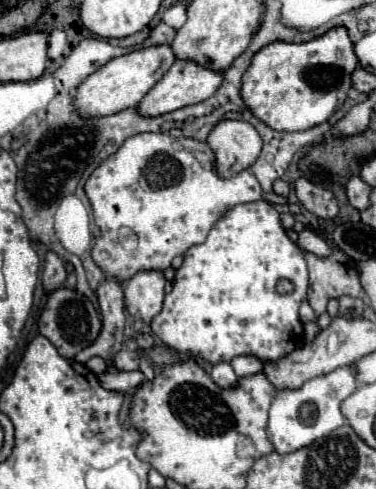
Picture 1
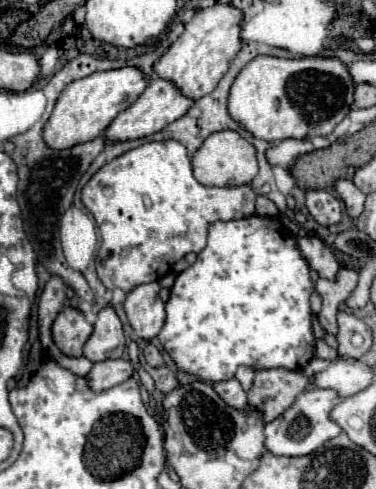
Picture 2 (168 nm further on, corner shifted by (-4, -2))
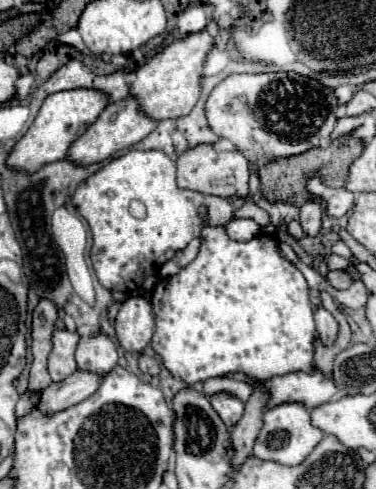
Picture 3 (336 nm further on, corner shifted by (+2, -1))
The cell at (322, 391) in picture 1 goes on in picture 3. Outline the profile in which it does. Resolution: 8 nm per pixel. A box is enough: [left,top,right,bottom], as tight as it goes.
[253,403,323,465]

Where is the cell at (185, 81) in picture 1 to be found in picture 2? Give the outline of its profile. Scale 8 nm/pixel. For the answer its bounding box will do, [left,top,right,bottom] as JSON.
[103,78,193,144]

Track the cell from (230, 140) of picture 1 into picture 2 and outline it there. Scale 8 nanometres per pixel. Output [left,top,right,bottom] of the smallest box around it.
[191,130,257,186]

